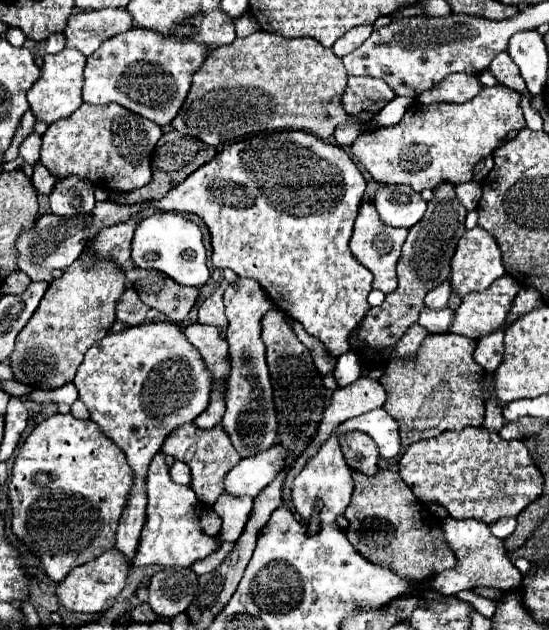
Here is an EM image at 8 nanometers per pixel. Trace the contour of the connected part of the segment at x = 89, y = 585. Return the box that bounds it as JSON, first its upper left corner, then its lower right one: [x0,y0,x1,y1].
[56,548,130,612]

